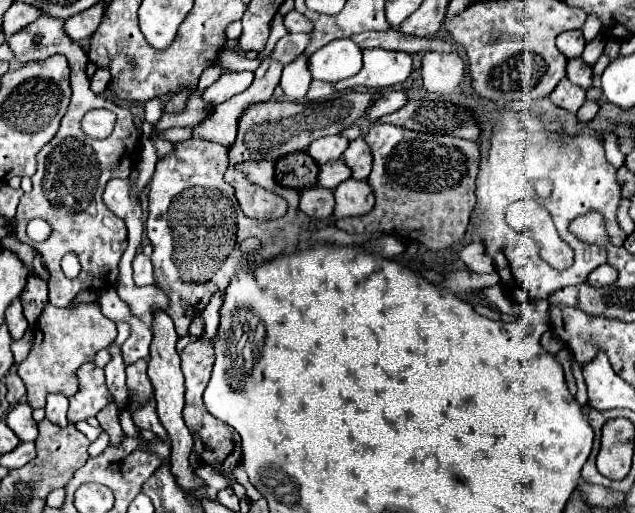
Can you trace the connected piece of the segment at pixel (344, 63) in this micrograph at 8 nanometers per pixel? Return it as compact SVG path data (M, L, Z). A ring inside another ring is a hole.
M335 39L309 57L313 79L337 83L361 69L361 49L351 39Z

